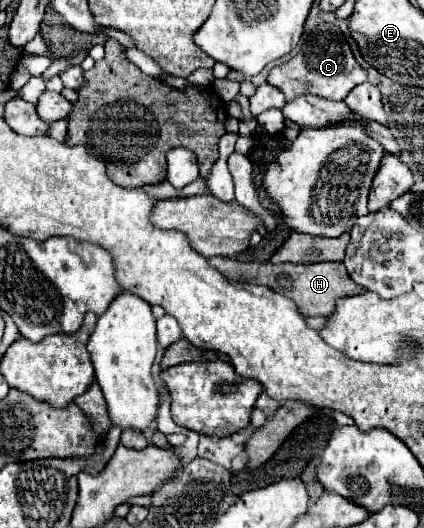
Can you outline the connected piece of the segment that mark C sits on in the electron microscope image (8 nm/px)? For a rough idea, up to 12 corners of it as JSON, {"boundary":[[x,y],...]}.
{"boundary":[[320,24],[268,84],[286,102],[344,100],[366,80],[334,24]]}

